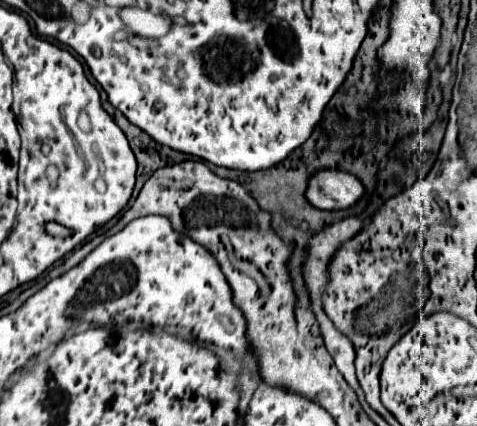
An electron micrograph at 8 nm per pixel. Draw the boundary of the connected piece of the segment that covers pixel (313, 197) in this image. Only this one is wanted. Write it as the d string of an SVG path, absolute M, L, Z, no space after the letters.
M322 169L308 179L304 197L318 209L346 209L354 205L362 193L364 187L354 175L340 169Z

